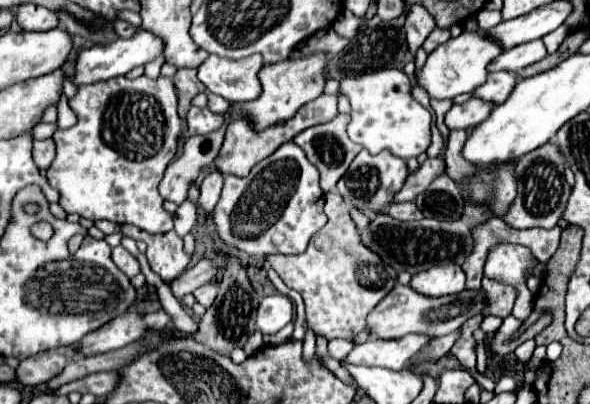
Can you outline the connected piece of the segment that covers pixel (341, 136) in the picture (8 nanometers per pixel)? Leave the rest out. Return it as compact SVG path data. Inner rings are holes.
M337 115L333 121L329 123L321 123L321 125L315 125L315 127L309 127L307 131L299 133L293 141L305 151L307 159L319 169L321 173L321 189L325 193L333 191L333 187L337 185L339 177L349 169L351 161L355 159L355 155L361 151L361 147L357 143L353 143L347 135L347 123L351 121L349 115Z

